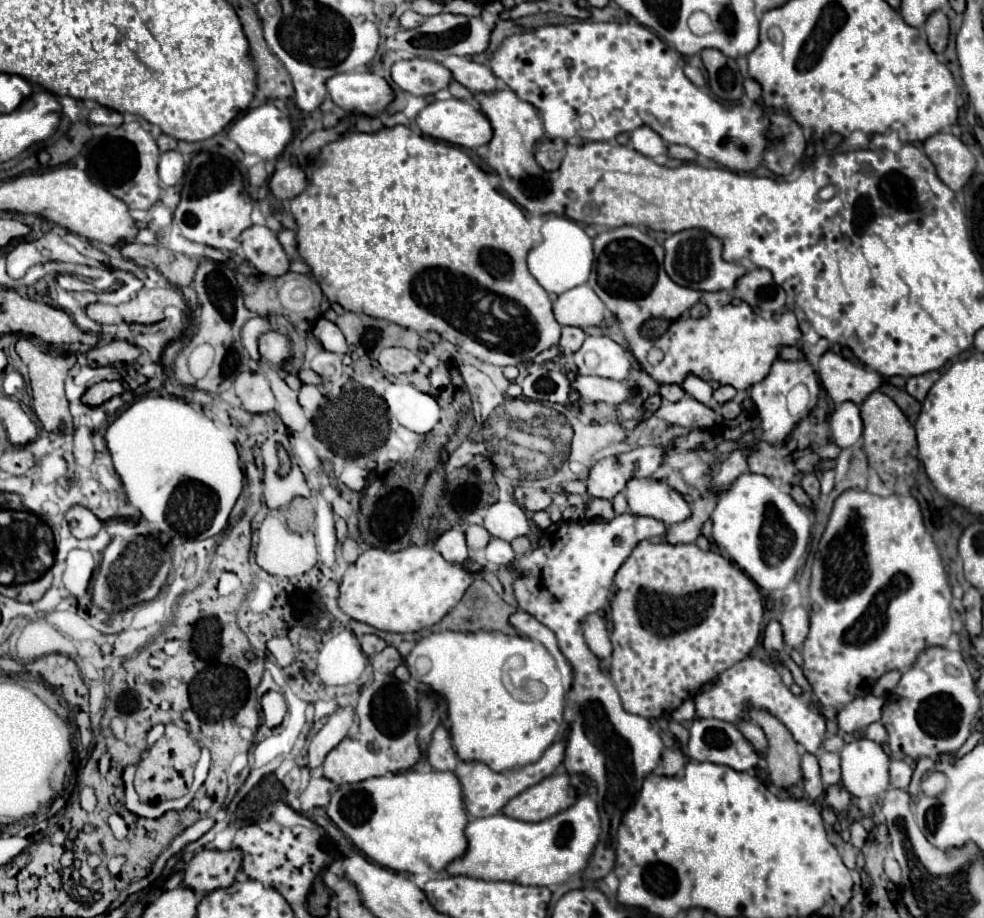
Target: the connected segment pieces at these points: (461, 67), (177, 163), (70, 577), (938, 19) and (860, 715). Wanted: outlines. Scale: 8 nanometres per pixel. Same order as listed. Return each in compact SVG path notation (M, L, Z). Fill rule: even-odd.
M448 57L444 65L452 71L454 79L468 87L472 93L494 93L500 83L488 65L474 63L464 57Z
M166 151L160 155L158 175L164 185L176 185L182 179L184 169L186 169L186 165L184 165L184 159L178 151Z
M74 549L68 553L66 559L66 571L64 571L64 587L72 595L84 595L88 589L88 581L92 577L92 571L96 567L96 561L90 551L86 549Z
M936 11L924 23L928 45L936 55L942 55L948 43L948 17L942 11Z
M864 695L856 697L856 701L850 701L838 711L838 725L846 733L854 733L858 729L864 729L866 725L880 721L882 719L882 709L884 709L884 697L876 695Z

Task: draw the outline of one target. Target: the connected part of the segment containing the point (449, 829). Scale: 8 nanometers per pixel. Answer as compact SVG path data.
M406 771L390 773L384 777L372 777L360 783L340 785L328 805L328 817L352 839L352 843L364 855L392 871L404 871L412 875L416 873L438 875L454 859L466 855L468 849L468 841L464 835L468 823L466 815L468 813L462 799L462 787L452 771L428 771L428 773Z

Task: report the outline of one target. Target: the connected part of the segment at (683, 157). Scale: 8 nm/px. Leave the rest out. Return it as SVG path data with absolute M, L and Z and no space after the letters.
M670 145L668 153L670 153L670 157L674 157L678 161L686 161L686 163L692 163L696 159L696 153L684 145Z

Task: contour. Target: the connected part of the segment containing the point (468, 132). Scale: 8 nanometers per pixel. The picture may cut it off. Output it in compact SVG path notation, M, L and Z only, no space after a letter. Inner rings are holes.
M446 99L446 101L432 101L430 105L426 105L418 117L416 117L416 125L420 127L420 131L432 139L440 139L440 141L448 141L452 145L462 145L466 149L476 149L482 145L488 145L492 141L492 125L488 121L488 117L474 105L462 101L462 99Z

